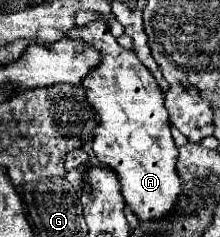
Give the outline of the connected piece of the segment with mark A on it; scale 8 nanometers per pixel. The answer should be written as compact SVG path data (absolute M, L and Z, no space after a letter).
M106 20L74 26L66 38L82 40L100 52L98 66L80 82L86 90L86 100L98 114L92 148L102 166L112 168L122 184L122 196L140 220L152 220L168 214L182 190L176 174L178 148L170 134L164 96L154 76L138 62L134 50L122 48L110 32Z

